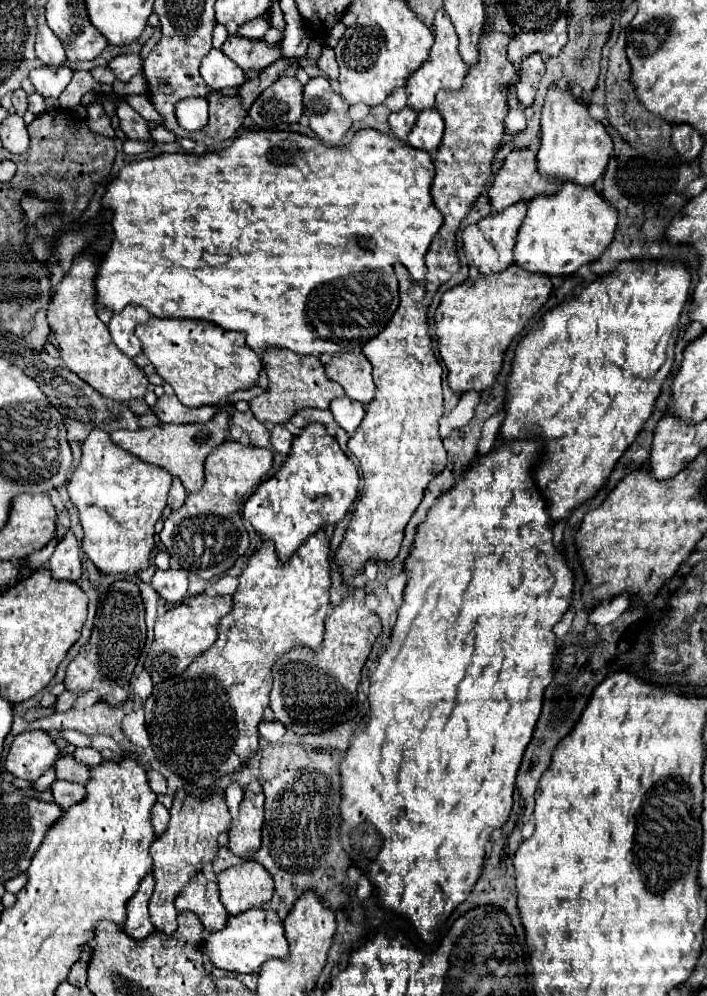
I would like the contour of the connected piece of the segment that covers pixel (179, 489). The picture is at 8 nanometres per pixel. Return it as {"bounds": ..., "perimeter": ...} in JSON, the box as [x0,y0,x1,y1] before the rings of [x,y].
{"bounds":[166,480,186,512],"perimeter":[[[174,480],[172,488],[170,488],[170,494],[168,494],[168,504],[166,506],[170,508],[170,512],[176,512],[184,504],[184,500],[186,500],[186,490],[180,484],[180,480]]]}

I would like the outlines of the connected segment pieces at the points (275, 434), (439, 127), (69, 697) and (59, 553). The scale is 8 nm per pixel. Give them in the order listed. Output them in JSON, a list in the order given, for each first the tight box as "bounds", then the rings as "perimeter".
[{"bounds":[270,426,292,456],"perimeter":[[[272,426],[270,428],[270,442],[280,454],[288,456],[290,454],[290,446],[292,446],[292,434],[288,432],[286,426]]]},{"bounds":[408,108,444,158],"perimeter":[[[432,108],[432,110],[424,110],[424,114],[418,114],[418,120],[408,136],[408,144],[424,150],[430,154],[430,158],[436,158],[436,150],[440,148],[442,142],[442,134],[444,134],[444,120],[440,118],[440,114]]]},{"bounds":[52,692,78,714],"perimeter":[[[62,692],[62,694],[56,698],[54,706],[52,706],[54,714],[60,714],[60,712],[70,710],[70,706],[74,704],[74,700],[76,700],[76,698],[78,698],[78,696],[76,696],[76,694],[72,694],[72,692]]]},{"bounds":[50,532,82,582],"perimeter":[[[66,532],[64,538],[58,542],[52,558],[50,558],[50,570],[54,578],[58,580],[72,580],[78,582],[82,574],[82,562],[80,562],[80,544],[72,532]]]}]

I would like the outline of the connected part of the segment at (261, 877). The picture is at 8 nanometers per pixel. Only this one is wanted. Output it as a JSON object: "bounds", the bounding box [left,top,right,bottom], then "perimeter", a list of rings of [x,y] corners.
{"bounds":[216,862,274,916],"perimeter":[[[242,862],[216,876],[220,902],[228,914],[236,916],[250,908],[260,908],[274,894],[274,880],[258,862]]]}

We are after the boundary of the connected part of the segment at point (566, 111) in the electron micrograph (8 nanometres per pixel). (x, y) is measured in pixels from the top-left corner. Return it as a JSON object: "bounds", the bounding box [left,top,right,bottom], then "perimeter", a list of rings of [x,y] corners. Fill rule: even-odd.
{"bounds":[538,84,612,186],"perimeter":[[[550,84],[548,96],[542,108],[542,146],[538,152],[538,170],[546,176],[558,176],[560,180],[572,180],[582,186],[592,186],[602,174],[612,154],[612,138],[602,122],[596,122],[588,114],[588,106],[572,94],[570,88]]]}

